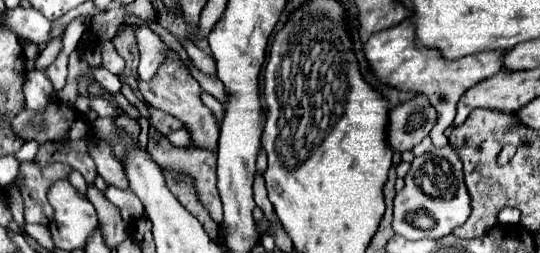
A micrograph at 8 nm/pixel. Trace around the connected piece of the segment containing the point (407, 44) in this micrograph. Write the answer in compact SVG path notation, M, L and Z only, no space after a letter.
M404 19L400 25L394 25L392 29L384 29L380 33L370 35L370 39L364 45L366 59L370 61L372 71L380 77L382 83L390 83L398 89L412 89L428 95L430 103L438 111L438 123L430 133L434 147L448 145L448 139L444 137L444 129L454 121L456 117L456 101L464 95L466 89L480 83L482 79L488 79L496 75L504 67L504 53L474 53L468 57L460 57L456 61L448 61L446 57L440 57L438 49L428 49L416 41L416 25L412 19Z

